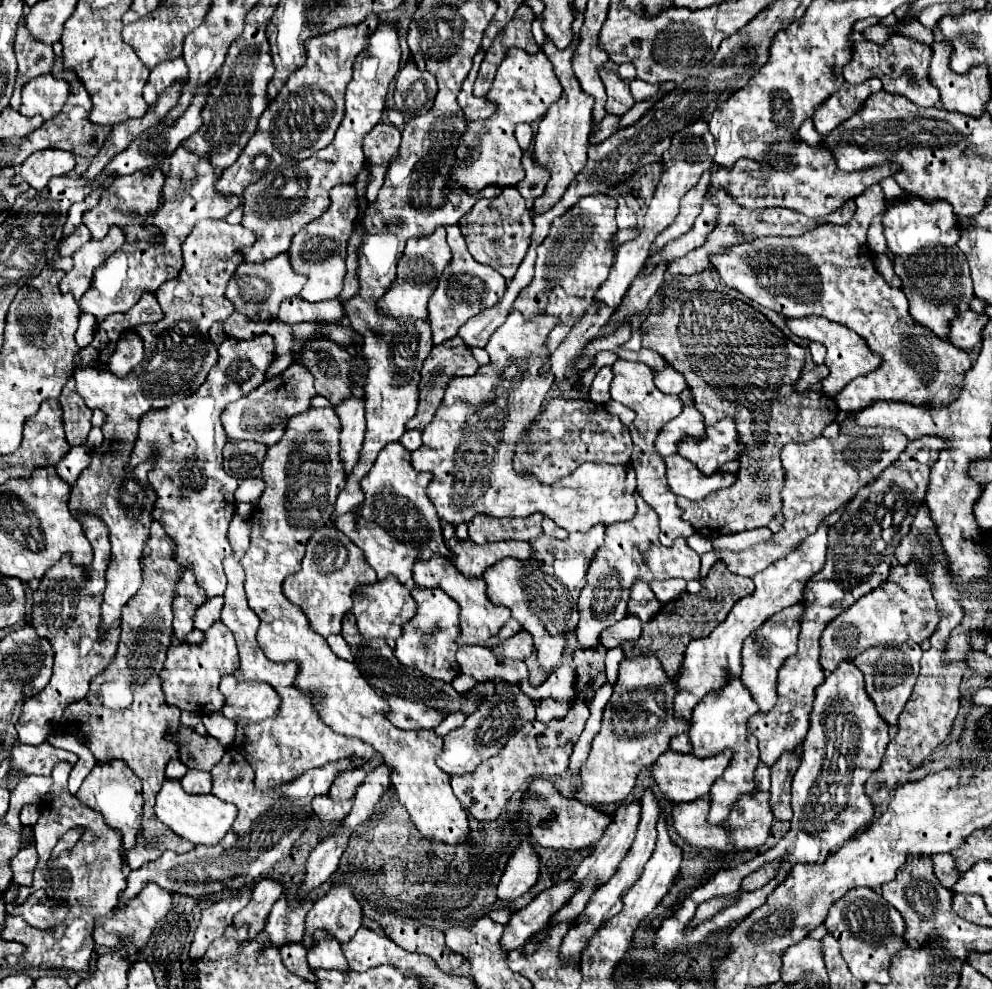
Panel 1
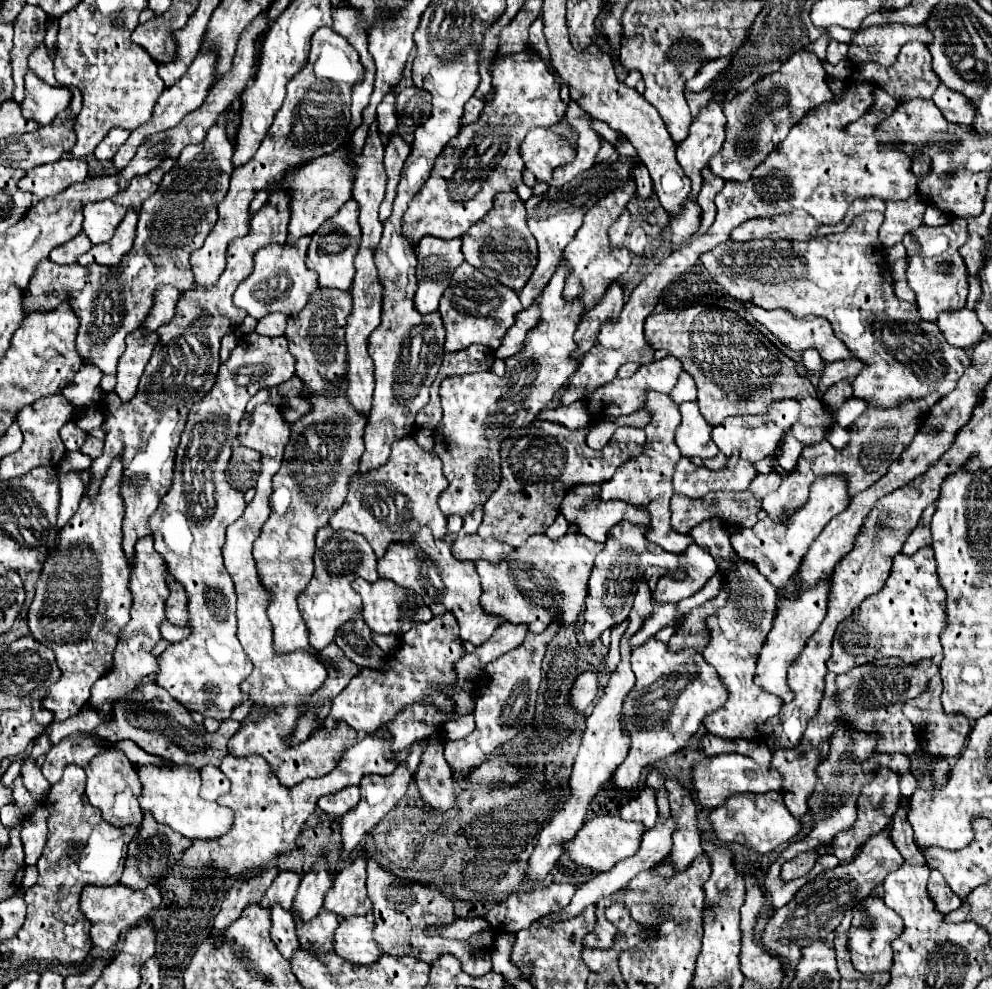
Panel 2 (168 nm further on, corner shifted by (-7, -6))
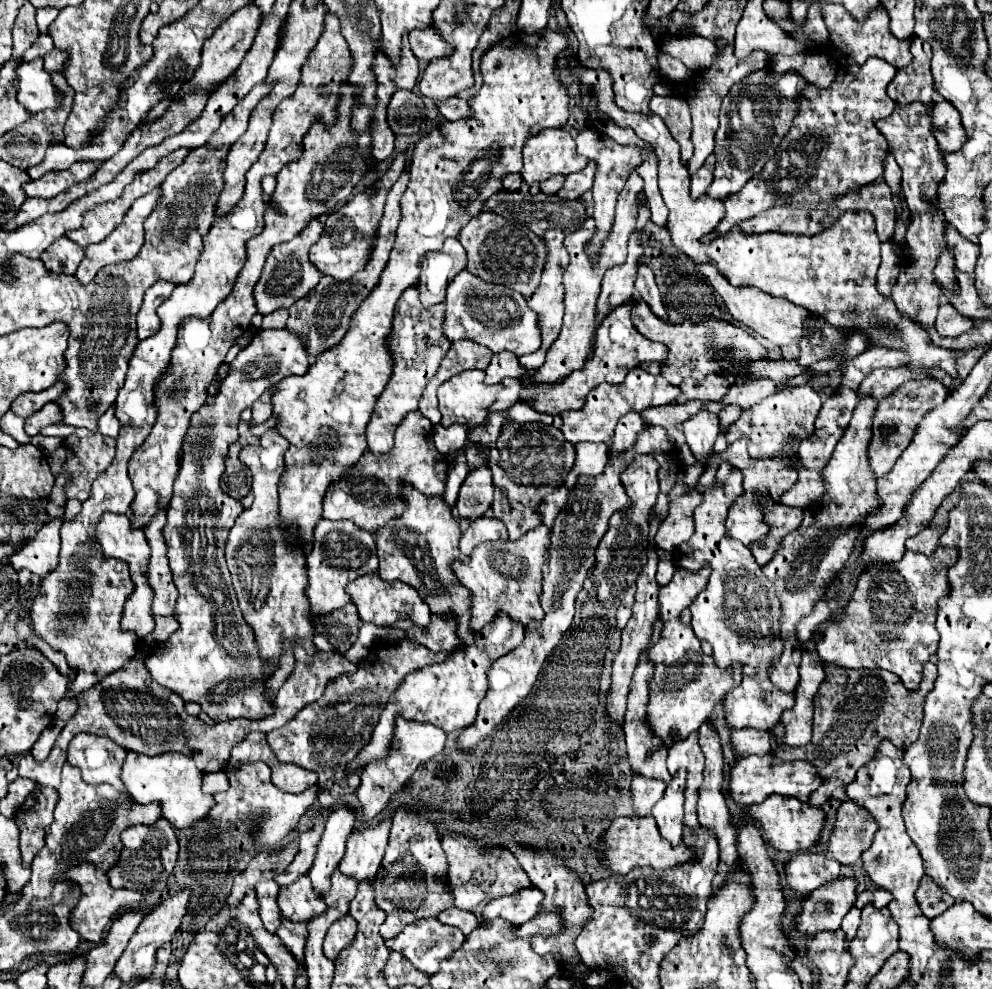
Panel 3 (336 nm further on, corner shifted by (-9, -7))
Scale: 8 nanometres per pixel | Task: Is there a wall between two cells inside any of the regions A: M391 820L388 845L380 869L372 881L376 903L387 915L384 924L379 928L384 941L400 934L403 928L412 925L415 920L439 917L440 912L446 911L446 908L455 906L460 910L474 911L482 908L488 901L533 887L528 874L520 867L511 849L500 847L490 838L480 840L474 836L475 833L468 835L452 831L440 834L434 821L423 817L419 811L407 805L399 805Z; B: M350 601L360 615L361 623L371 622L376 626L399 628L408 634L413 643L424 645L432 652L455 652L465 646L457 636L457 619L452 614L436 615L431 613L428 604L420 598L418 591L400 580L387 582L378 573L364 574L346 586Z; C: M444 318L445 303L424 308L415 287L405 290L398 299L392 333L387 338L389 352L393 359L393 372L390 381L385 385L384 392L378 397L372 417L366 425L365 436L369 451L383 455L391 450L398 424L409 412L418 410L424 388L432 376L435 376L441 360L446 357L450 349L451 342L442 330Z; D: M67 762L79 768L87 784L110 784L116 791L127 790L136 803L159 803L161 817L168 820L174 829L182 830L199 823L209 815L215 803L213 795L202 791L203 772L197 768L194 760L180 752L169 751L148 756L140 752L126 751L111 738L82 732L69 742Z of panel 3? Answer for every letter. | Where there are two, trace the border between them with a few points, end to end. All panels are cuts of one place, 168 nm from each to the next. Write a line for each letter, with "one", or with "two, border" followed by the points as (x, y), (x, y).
A: two, border (440, 834), (440, 844), (447, 863), (444, 880), (450, 888), (454, 905)
B: two, border (431, 613), (430, 621), (426, 626), (418, 626), (408, 618), (401, 618), (390, 625)
C: one
D: two, border (127, 751), (121, 763), (119, 775), (125, 788)

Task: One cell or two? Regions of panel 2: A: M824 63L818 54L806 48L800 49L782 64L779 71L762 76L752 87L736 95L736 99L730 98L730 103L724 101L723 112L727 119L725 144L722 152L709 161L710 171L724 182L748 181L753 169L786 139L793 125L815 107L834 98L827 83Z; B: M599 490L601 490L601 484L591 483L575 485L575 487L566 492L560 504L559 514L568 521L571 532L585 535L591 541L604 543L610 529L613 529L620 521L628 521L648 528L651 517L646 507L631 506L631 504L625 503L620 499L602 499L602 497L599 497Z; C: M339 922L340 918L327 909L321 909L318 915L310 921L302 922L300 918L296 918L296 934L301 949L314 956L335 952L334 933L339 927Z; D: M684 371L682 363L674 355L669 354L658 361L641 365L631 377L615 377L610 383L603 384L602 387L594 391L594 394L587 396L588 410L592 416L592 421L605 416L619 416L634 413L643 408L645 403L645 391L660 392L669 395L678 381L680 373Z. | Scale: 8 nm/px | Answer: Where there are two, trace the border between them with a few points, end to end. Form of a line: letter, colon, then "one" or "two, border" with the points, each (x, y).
A: one
B: one
C: one
D: one

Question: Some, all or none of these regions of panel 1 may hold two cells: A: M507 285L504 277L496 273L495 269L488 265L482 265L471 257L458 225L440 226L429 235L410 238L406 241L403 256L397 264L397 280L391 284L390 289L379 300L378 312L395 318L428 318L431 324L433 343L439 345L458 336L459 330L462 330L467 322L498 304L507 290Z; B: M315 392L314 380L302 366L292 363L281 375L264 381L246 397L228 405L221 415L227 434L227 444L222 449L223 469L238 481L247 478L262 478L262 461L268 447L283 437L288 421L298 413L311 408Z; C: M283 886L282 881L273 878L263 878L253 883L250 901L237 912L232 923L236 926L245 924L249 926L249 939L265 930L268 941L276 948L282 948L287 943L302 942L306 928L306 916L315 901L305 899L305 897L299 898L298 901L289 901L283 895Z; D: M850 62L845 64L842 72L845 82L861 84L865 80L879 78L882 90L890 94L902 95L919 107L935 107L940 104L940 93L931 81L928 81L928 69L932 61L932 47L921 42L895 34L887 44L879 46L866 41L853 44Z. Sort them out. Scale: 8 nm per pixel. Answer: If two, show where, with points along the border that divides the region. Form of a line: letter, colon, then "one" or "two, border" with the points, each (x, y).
A: two, border (446, 227), (445, 239), (450, 248), (451, 257), (427, 301), (428, 317)
B: two, border (228, 440), (252, 440), (263, 444), (267, 448)
C: two, border (283, 895), (272, 905), (264, 924), (264, 929)
D: one

